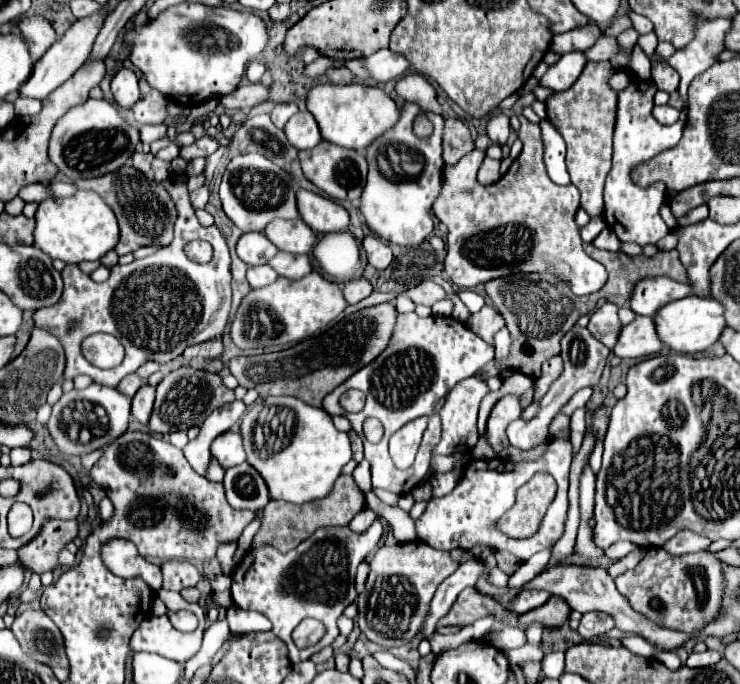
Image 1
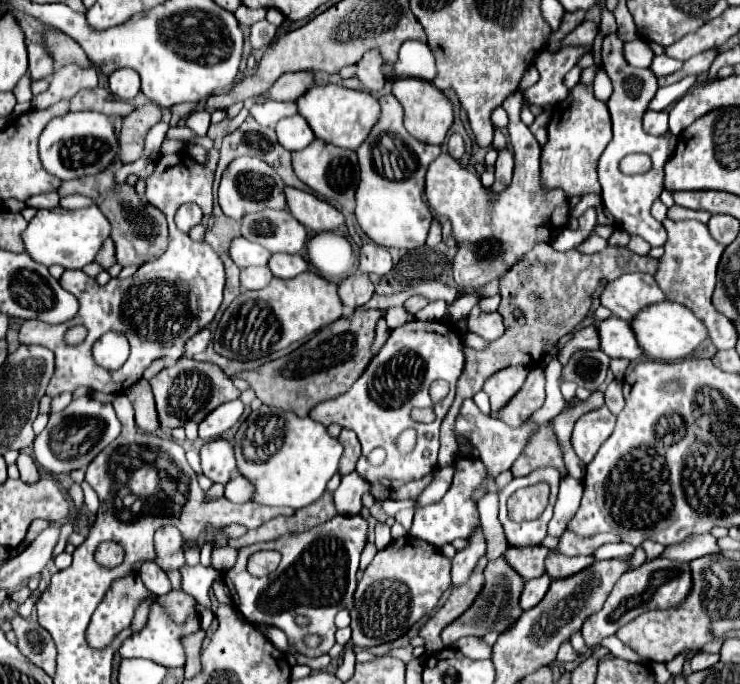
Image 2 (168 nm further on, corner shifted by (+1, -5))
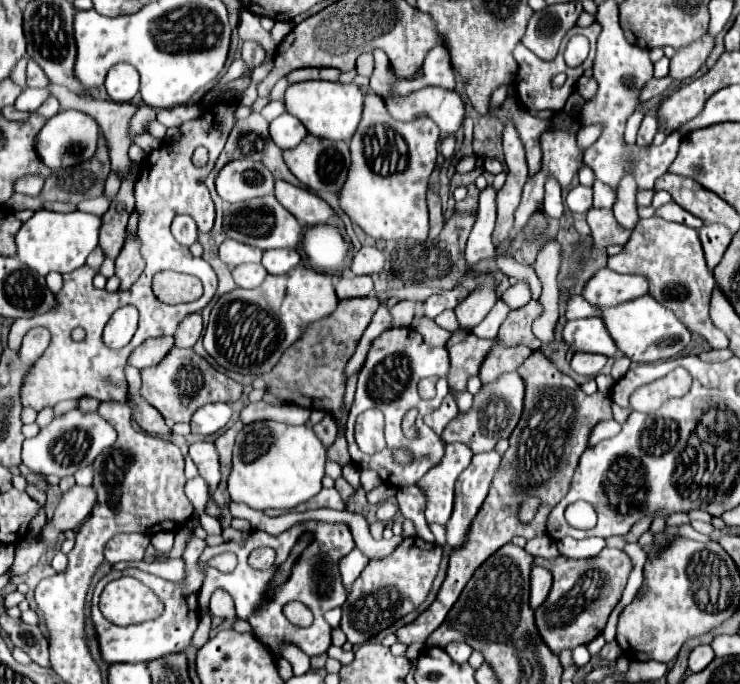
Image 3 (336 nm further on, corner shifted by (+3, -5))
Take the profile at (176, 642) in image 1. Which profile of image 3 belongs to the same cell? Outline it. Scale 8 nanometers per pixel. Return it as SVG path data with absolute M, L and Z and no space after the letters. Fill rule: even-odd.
M190 534L188 542L186 542L186 550L184 550L184 564L186 564L186 578L182 582L170 582L164 578L158 578L154 574L142 572L142 570L111 570L94 588L94 598L92 598L92 620L94 620L94 628L96 628L96 638L98 638L98 646L100 646L100 654L102 660L106 664L116 664L116 662L150 662L154 658L162 658L166 654L172 652L182 652L190 646L192 634L198 626L198 590L202 584L202 572L198 568L198 558L202 554L202 550L206 548L206 542L202 538L198 538L196 534ZM121 574L121 575L120 575ZM120 576L134 576L138 578L142 584L146 584L154 594L160 596L160 600L164 602L166 610L158 620L152 622L144 622L140 626L128 626L128 628L120 628L114 626L110 622L106 622L106 618L102 618L100 610L98 610L98 596L104 590L105 586ZM184 594L184 600L182 600Z

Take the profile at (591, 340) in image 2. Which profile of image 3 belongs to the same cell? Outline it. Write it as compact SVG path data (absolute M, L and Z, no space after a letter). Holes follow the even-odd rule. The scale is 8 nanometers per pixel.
M540 350L532 352L518 366L518 374L522 376L526 386L524 410L518 426L510 434L510 446L502 456L500 468L496 470L496 476L490 484L486 502L474 516L466 534L466 542L460 548L452 548L448 572L438 590L436 600L414 622L396 630L396 638L402 644L424 644L426 638L444 622L448 610L458 600L462 588L466 586L474 570L498 548L508 544L514 536L524 536L526 540L530 540L534 536L546 534L546 516L562 500L562 492L568 492L570 478L578 466L578 460L588 448L588 436L592 428L598 422L612 418L612 400L606 394L596 392L592 396L586 396L580 386L566 374L558 372L556 366ZM530 496L538 498L540 506L532 522L524 524L518 518L518 510L522 502Z

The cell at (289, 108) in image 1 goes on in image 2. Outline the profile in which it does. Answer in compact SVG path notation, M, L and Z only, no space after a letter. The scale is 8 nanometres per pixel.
M264 102L250 108L250 114L256 118L258 124L274 128L278 120L294 116L298 112L296 102Z

